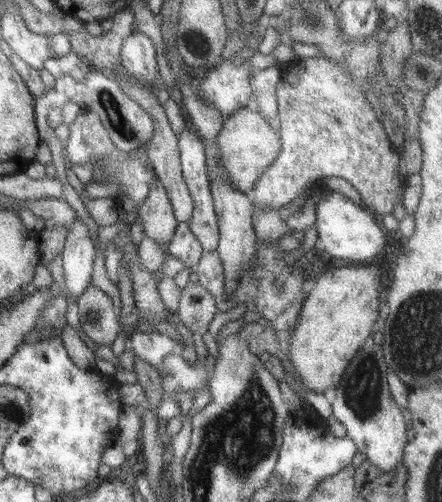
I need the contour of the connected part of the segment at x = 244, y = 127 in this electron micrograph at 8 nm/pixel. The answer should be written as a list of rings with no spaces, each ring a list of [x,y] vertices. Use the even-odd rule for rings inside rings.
[[[249,107],[235,110],[226,116],[223,127],[218,133],[216,142],[220,155],[220,164],[228,173],[230,182],[239,191],[249,193],[254,189],[255,182],[268,167],[273,165],[282,148],[278,130],[257,110]]]

